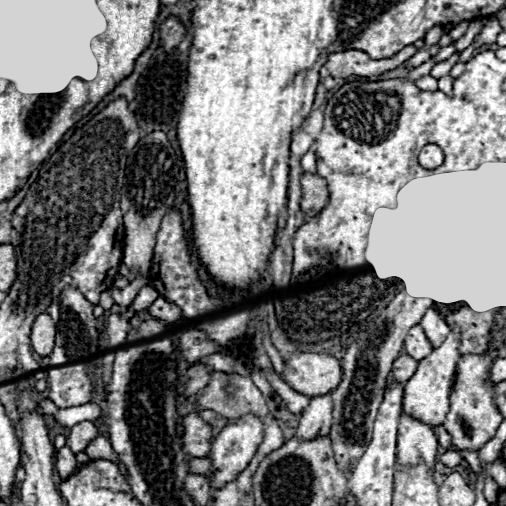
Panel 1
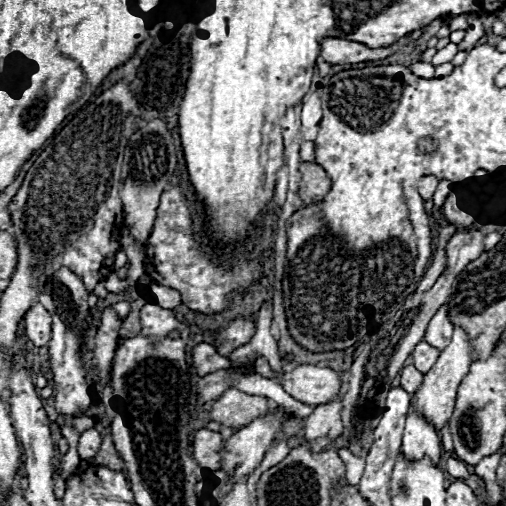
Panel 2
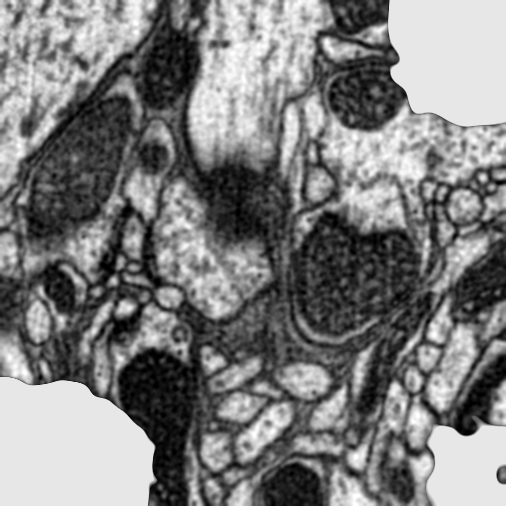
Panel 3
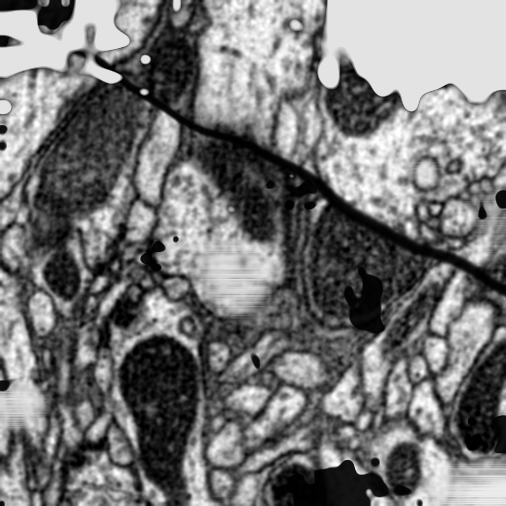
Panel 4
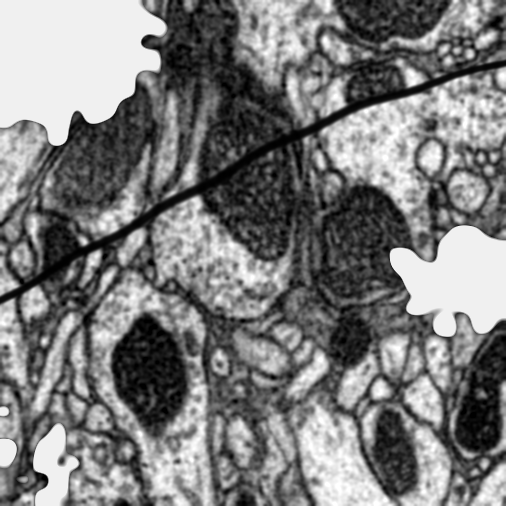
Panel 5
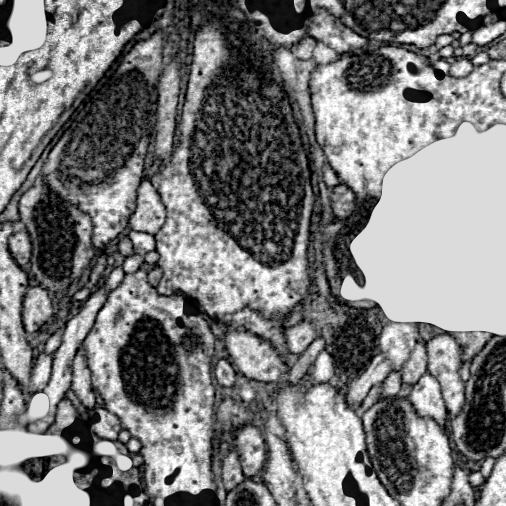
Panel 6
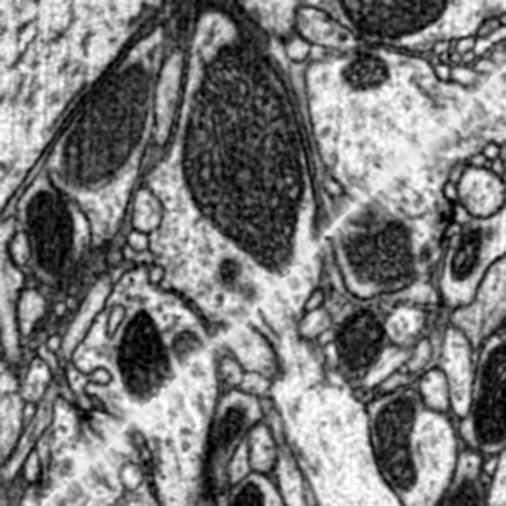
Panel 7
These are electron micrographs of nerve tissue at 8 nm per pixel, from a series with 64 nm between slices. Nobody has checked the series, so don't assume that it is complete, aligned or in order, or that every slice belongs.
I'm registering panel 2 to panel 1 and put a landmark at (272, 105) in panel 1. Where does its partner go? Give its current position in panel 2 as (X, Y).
(268, 94)

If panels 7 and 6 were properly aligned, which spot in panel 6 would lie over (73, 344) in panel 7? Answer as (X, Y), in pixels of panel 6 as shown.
(77, 340)

